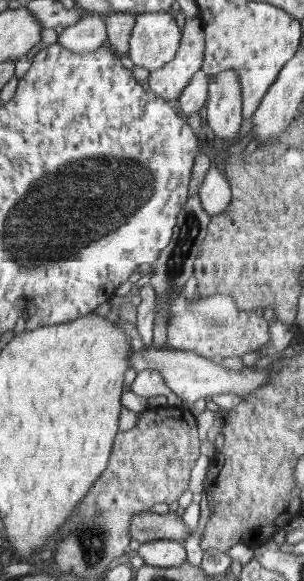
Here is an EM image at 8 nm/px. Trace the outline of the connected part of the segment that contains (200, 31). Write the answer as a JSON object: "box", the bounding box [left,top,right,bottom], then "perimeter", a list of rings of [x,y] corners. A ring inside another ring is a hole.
{"box":[147,17,207,103],"perimeter":[[[199,17],[185,19],[183,38],[180,51],[176,58],[150,72],[147,86],[157,96],[173,103],[179,100],[191,77],[203,69],[205,48],[207,48],[207,33]]]}

